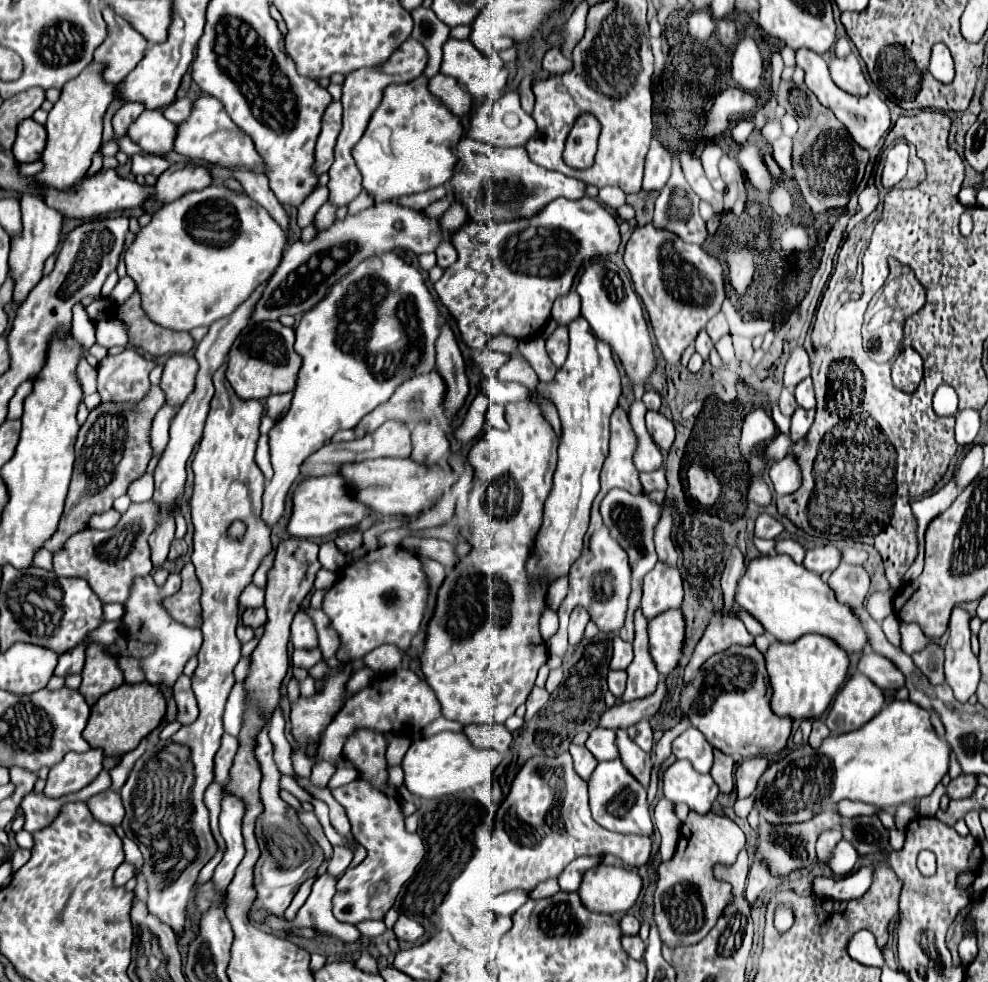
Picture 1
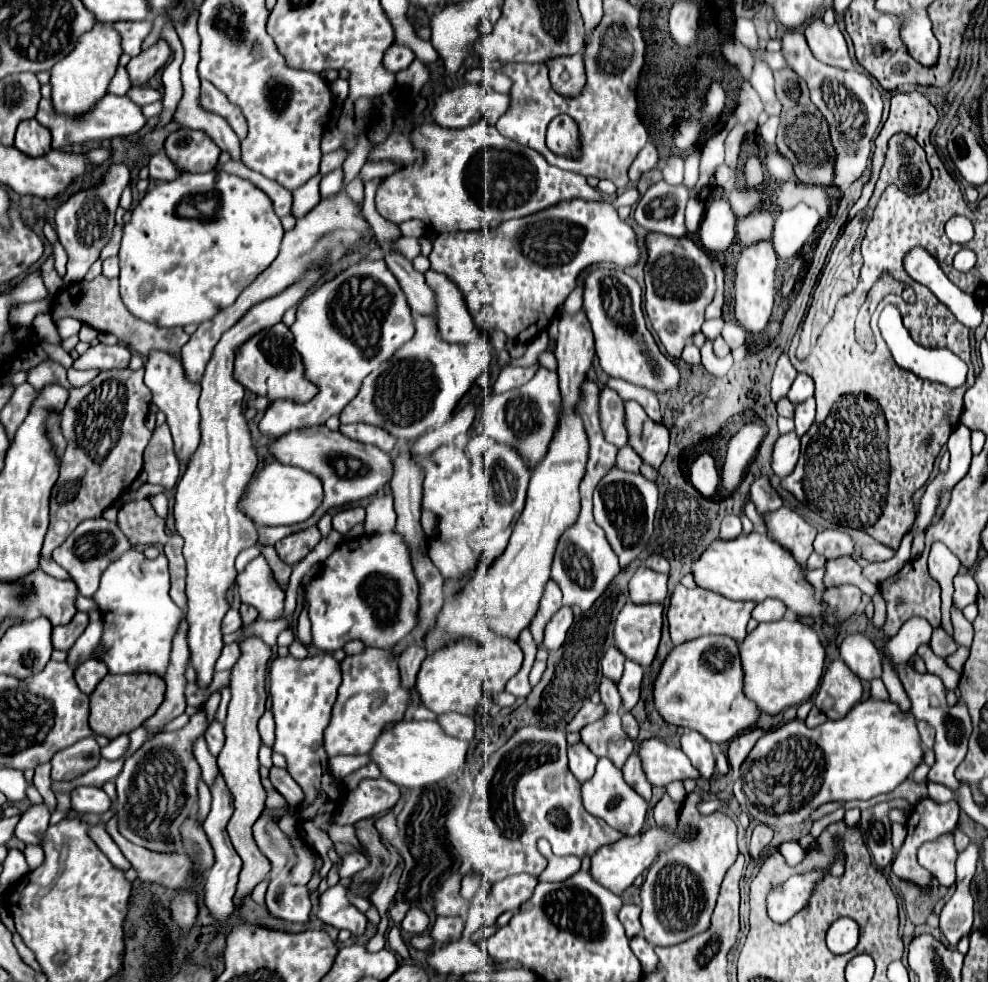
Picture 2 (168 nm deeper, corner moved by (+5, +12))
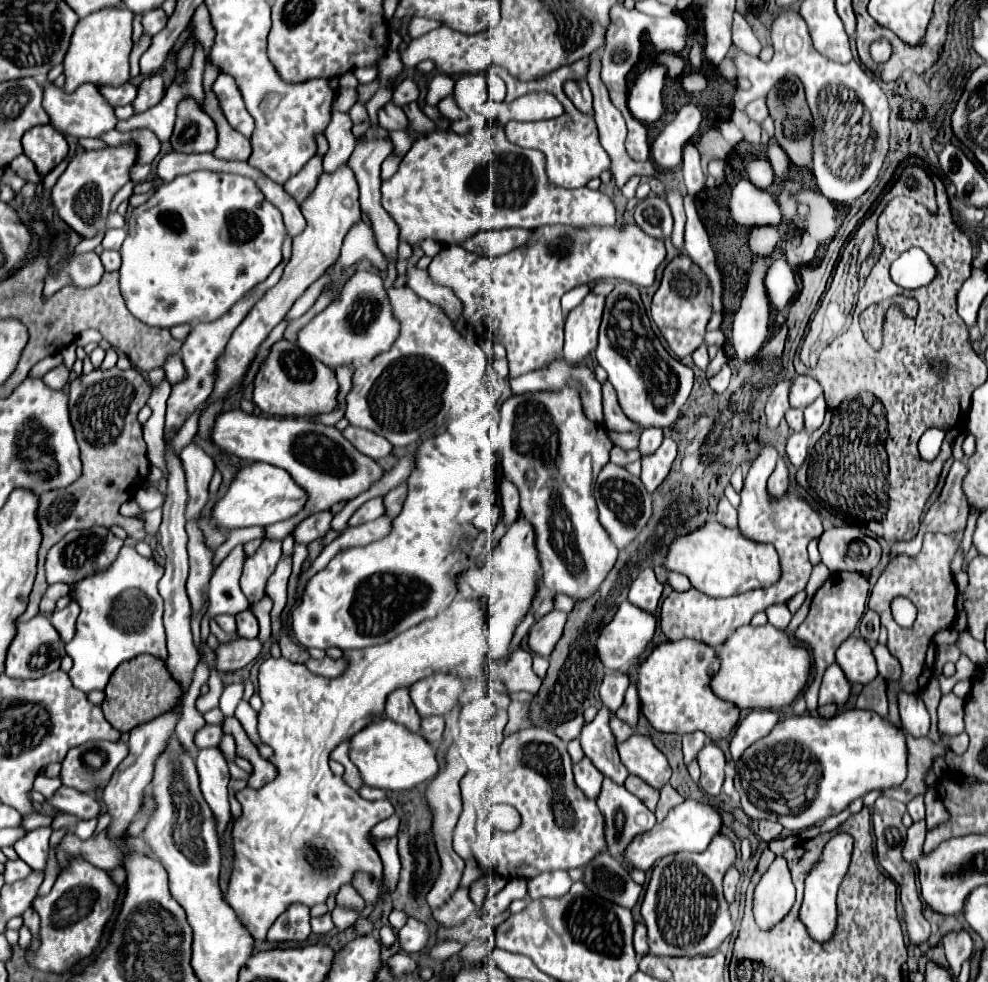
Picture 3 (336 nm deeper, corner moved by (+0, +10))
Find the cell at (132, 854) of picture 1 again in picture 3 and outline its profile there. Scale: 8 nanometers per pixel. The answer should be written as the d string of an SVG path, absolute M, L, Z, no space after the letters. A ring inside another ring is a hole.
M39 773L33 782L33 789L42 793L46 798L51 798L61 785L59 776L56 778L48 778L42 773Z

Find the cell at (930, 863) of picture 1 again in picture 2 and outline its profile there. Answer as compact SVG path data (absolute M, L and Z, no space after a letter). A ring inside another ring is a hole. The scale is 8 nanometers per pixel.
M945 834L933 842L925 842L919 848L917 860L925 870L929 870L939 880L939 884L947 888L955 884L957 854L953 854L953 834Z

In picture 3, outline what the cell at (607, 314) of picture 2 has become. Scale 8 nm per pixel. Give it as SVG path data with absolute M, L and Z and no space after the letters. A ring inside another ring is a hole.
M616 282L614 290L606 296L596 360L608 372L608 380L616 388L618 402L628 418L634 418L642 428L668 428L676 422L680 408L690 396L694 374L692 368L674 360L660 344L646 316L640 292L630 282Z

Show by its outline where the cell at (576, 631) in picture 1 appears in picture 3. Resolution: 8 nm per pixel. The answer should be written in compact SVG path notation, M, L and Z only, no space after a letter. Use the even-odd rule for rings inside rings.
M552 610L550 614L542 616L542 620L538 620L530 632L530 640L528 640L530 650L534 654L548 658L564 634L566 618L568 614L562 610Z

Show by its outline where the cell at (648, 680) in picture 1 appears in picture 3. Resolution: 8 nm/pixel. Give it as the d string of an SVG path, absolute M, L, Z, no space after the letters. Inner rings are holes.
M630 684L630 686L628 686L628 690L626 690L624 704L616 710L616 716L618 716L620 720L624 720L626 724L636 726L636 722L638 722L638 712L640 712L638 692L636 692L636 686L634 686L634 684Z

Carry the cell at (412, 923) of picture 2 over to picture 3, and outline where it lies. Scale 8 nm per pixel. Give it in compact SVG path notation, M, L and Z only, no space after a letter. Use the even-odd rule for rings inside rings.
M408 918L406 926L402 930L398 930L398 942L406 952L420 952L426 946L428 938L430 938L428 924L424 924L416 918Z

